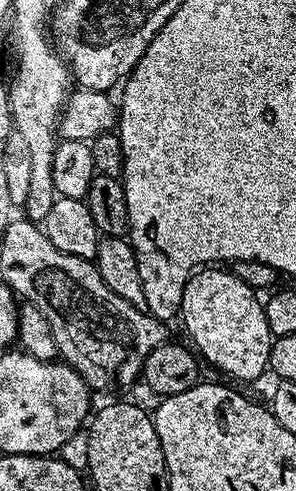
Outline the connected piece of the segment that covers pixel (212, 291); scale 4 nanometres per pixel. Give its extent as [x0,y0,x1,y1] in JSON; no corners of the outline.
[179,269,274,379]

